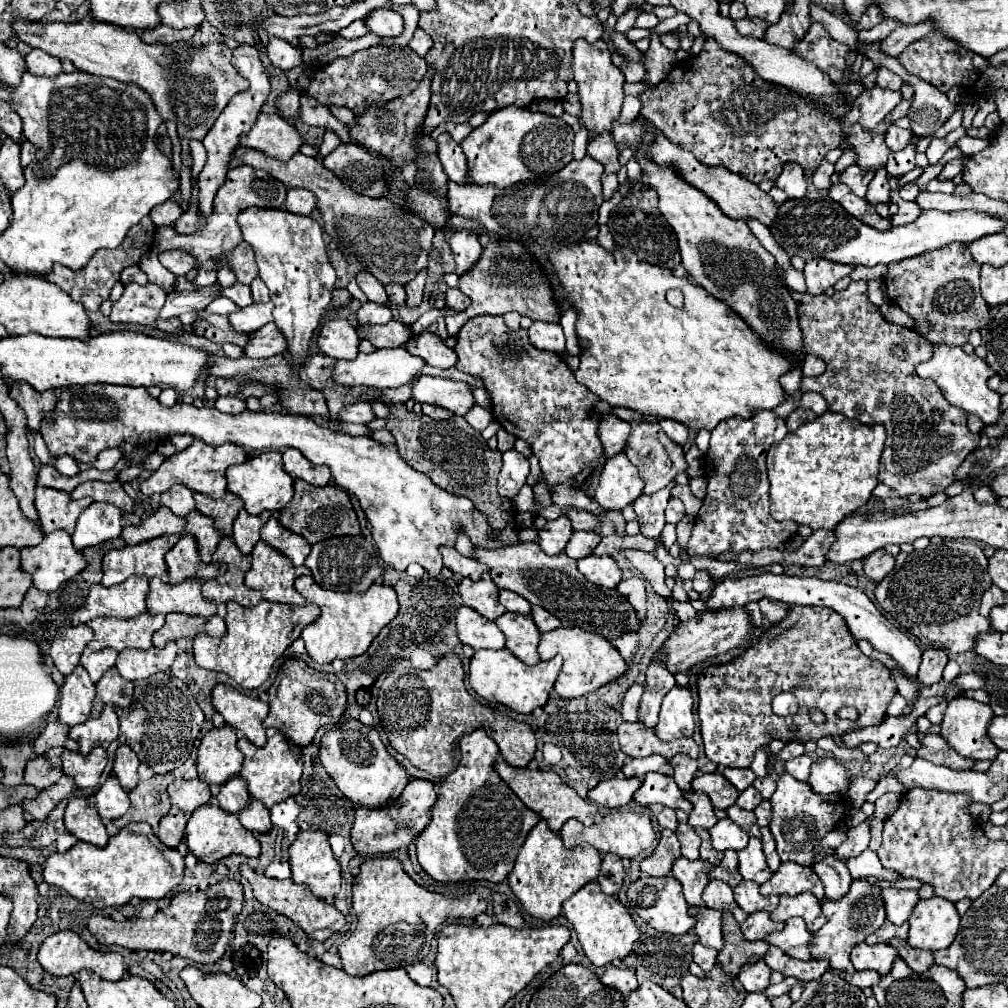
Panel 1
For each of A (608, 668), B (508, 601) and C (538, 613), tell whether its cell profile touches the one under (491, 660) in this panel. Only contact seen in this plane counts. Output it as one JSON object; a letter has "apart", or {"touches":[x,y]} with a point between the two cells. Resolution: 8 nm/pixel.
{"A":{"touches":[560,668]},"B":"apart","C":"apart"}

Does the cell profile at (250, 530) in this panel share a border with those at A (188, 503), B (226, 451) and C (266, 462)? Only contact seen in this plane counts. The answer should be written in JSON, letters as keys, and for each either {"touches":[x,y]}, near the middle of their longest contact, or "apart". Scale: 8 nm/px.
{"A":"apart","B":"apart","C":{"touches":[257,513]}}

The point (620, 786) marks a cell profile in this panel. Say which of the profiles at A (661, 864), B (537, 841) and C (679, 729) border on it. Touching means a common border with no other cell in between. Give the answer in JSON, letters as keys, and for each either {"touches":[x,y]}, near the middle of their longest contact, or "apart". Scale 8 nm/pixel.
{"A":"apart","B":"apart","C":"apart"}

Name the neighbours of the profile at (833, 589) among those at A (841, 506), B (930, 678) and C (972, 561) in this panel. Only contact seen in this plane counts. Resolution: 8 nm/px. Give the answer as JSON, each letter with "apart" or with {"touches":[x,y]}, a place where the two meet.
{"A":"apart","B":{"touches":[919,665]},"C":{"touches":[879,607]}}

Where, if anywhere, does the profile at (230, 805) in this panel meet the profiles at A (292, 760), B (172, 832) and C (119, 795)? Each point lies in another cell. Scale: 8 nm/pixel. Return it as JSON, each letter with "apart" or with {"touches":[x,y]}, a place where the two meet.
{"A":{"touches":[246,784]},"B":"apart","C":"apart"}

